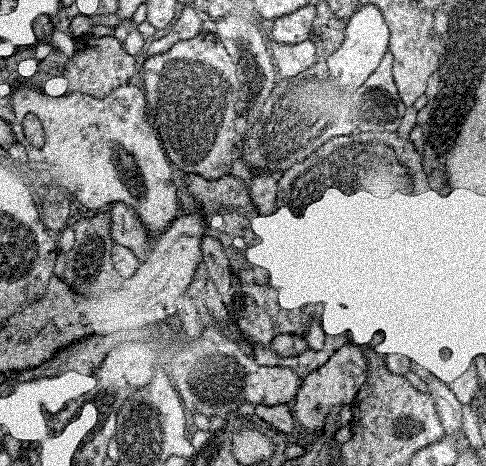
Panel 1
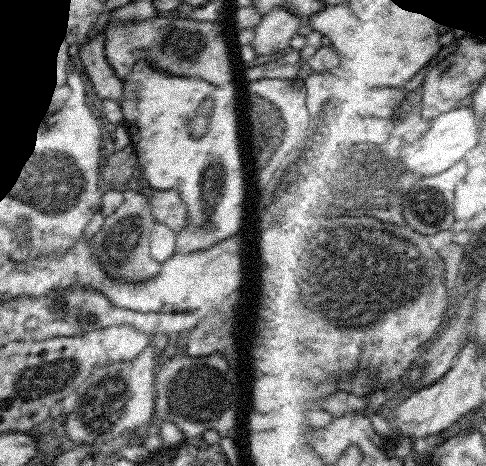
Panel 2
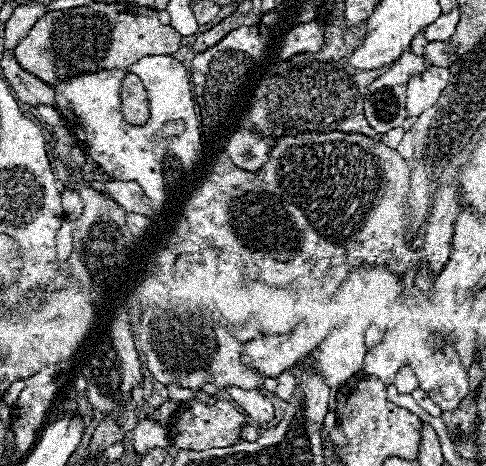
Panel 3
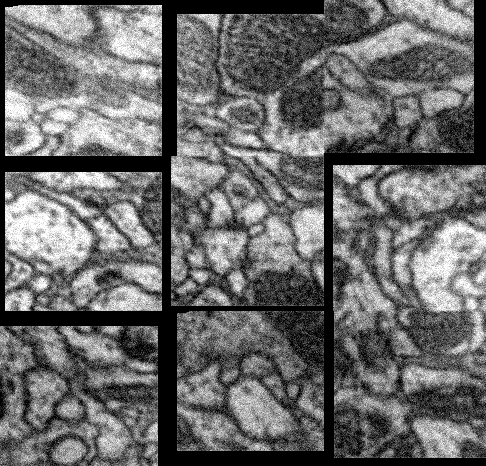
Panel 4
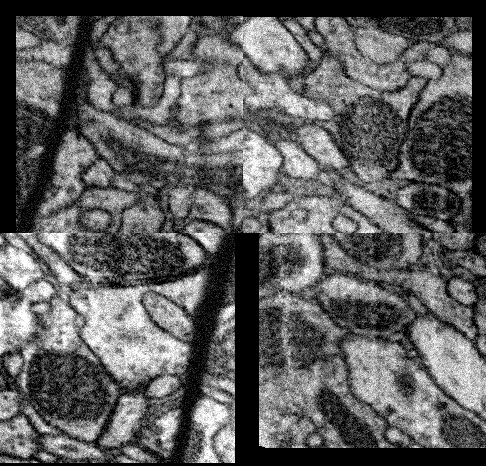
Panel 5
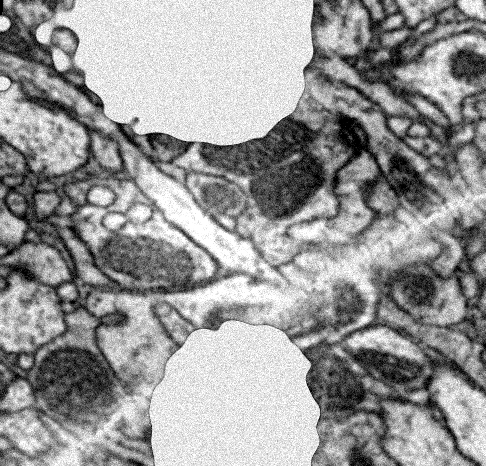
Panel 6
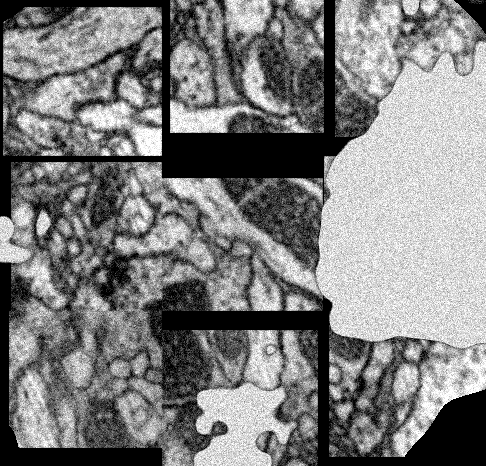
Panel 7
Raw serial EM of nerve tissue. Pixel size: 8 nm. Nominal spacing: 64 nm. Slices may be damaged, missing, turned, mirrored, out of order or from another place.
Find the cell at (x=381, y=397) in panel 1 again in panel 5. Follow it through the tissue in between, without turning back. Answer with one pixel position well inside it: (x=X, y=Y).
(x=218, y=95)

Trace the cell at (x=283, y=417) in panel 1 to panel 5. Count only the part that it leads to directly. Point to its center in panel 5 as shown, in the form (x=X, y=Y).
(x=206, y=206)

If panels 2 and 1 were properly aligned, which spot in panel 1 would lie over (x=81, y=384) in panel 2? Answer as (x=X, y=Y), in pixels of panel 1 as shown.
(x=114, y=418)

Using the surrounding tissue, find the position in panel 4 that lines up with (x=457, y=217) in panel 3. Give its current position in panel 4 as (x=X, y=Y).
(x=126, y=59)

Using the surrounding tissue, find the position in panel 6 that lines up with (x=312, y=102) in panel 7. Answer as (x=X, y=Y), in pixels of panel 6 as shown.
(x=331, y=370)

